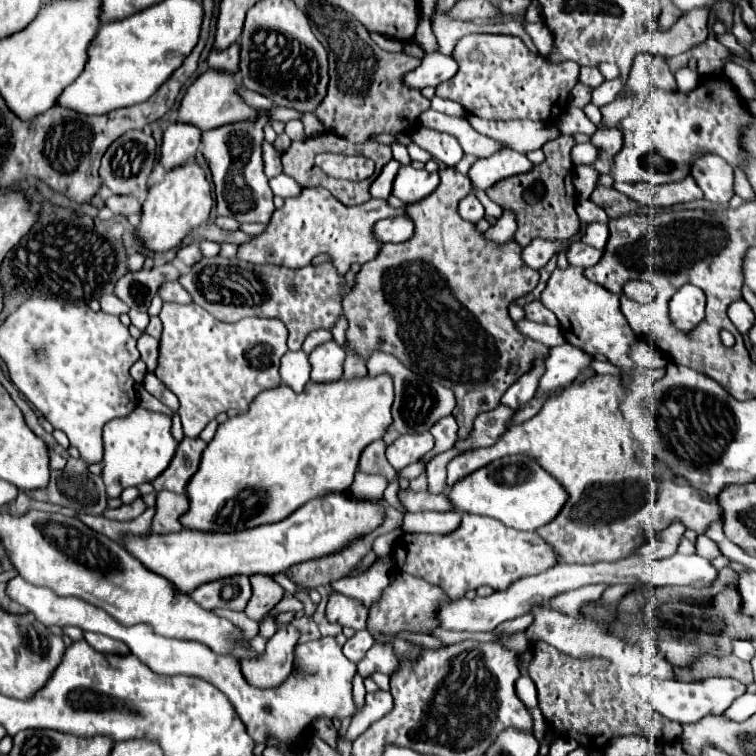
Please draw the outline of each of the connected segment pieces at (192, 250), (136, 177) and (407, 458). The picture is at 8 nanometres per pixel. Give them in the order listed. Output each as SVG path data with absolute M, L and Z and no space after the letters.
M186 245L186 247L182 247L182 249L178 251L176 257L178 257L178 261L180 261L182 265L192 267L192 265L196 265L196 263L202 259L202 251L200 251L198 245Z
M128 131L122 137L118 137L108 151L102 157L102 165L100 165L100 177L102 183L106 187L112 189L112 193L118 195L138 195L142 191L146 191L146 181L148 175L152 173L154 165L156 165L156 143L154 137L144 133L144 131Z
M430 433L420 435L400 435L392 445L386 447L386 457L390 465L400 471L406 465L422 459L434 449L434 437Z

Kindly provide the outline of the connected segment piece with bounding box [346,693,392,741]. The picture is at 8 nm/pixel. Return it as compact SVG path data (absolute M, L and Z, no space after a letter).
M372 693L366 695L366 703L362 711L352 719L352 725L346 733L346 739L354 741L362 731L366 731L374 721L382 719L392 711L392 695L390 693Z

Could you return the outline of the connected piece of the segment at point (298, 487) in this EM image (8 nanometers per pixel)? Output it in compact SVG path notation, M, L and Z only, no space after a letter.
M386 375L336 383L308 381L302 393L294 393L286 385L262 391L246 413L218 425L214 439L202 453L198 471L186 485L190 505L188 511L180 515L180 525L204 533L234 533L266 523L278 523L312 499L346 491L354 481L362 449L380 439L390 423L392 401L394 389Z

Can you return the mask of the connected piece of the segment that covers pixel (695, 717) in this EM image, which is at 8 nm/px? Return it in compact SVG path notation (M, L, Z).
M640 677L638 693L646 699L658 713L676 723L696 723L706 715L722 715L736 697L740 697L746 687L730 677L708 677L700 681L676 681L676 679L656 679Z

